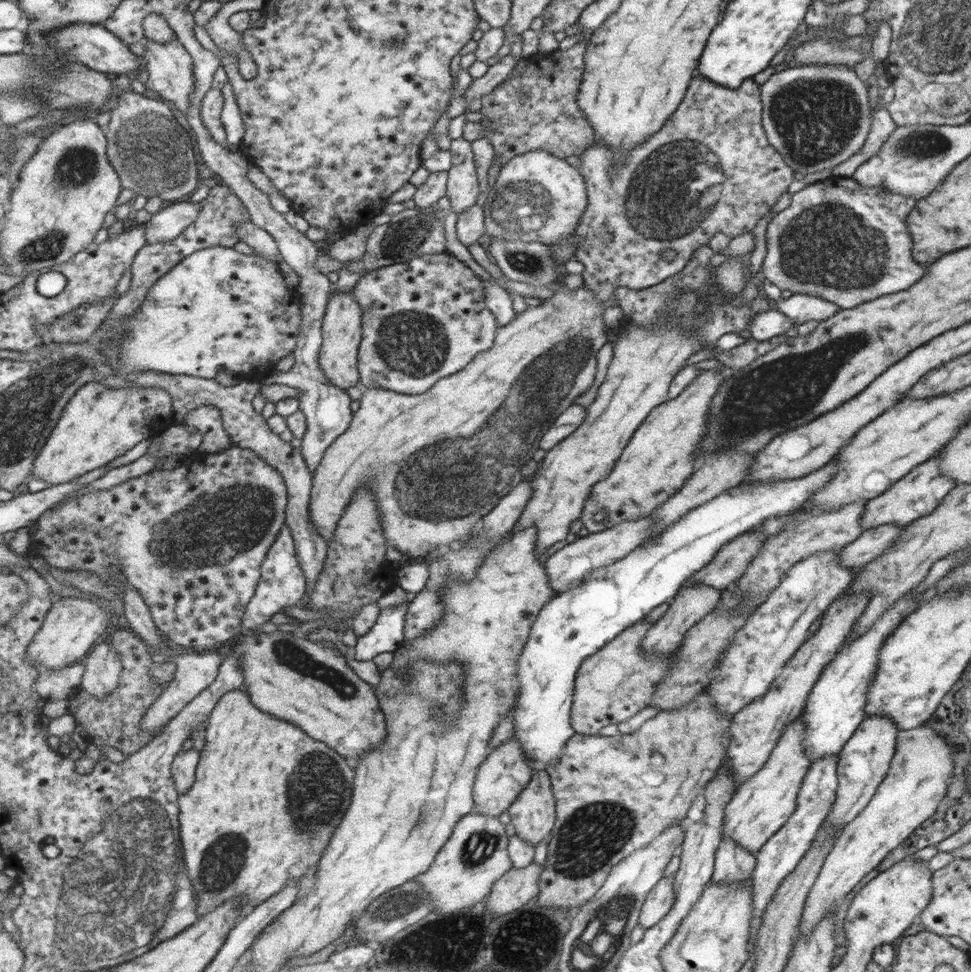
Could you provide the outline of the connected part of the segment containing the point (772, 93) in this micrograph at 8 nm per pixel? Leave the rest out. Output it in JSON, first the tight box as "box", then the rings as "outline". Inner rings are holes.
{"box":[759,65,871,175],"outline":[[[797,65],[773,73],[759,85],[762,93],[763,124],[769,143],[778,148],[791,169],[806,175],[837,167],[866,144],[871,130],[871,92],[859,79],[859,72],[847,65]]]}

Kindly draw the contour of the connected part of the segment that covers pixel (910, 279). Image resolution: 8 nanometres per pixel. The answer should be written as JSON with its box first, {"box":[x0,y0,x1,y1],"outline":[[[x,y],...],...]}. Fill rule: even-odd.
{"box":[758,176,928,309],"outline":[[[830,176],[828,179],[818,181],[814,184],[805,186],[805,188],[794,192],[791,195],[791,202],[785,210],[777,213],[775,217],[770,219],[765,230],[765,256],[760,266],[758,275],[772,282],[780,290],[790,290],[792,293],[816,296],[827,300],[831,304],[835,304],[839,309],[851,309],[859,307],[859,305],[868,301],[877,299],[878,296],[893,295],[899,291],[905,291],[907,287],[913,286],[928,270],[927,262],[919,263],[913,257],[913,241],[911,234],[906,227],[905,221],[908,215],[917,206],[917,202],[910,197],[901,197],[882,188],[866,187],[859,185],[857,181],[853,181],[849,177]]]}

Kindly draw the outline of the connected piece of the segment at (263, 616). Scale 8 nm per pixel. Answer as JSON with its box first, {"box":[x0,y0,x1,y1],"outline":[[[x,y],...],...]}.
{"box":[243,524,307,629],"outline":[[[286,524],[262,564],[262,580],[258,584],[254,598],[247,605],[247,614],[243,617],[245,629],[261,628],[277,612],[283,613],[285,608],[300,604],[307,595],[306,573],[303,572],[297,550],[298,547],[295,544],[293,528]]]}

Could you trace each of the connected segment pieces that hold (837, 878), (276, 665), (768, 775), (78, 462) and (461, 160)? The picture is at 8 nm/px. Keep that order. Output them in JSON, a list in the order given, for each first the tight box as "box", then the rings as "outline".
[{"box":[799,724,951,938],"outline":[[[923,724],[898,733],[897,750],[886,779],[879,784],[874,799],[838,832],[818,879],[811,887],[799,929],[801,938],[809,938],[815,926],[825,918],[823,912],[833,908],[835,900],[843,898],[861,877],[871,873],[890,850],[935,812],[939,800],[946,795],[951,770],[951,750],[935,730]]]},{"box":[233,628,386,758],"outline":[[[282,628],[271,633],[257,633],[242,637],[236,643],[233,653],[241,660],[241,670],[245,674],[242,689],[246,690],[263,713],[277,719],[291,720],[301,726],[309,736],[330,745],[341,756],[359,758],[377,748],[386,738],[386,720],[373,687],[360,680],[347,666],[347,658],[339,656],[337,650],[325,644],[305,639],[303,632]]]},{"box":[723,716,810,855],"outline":[[[799,716],[777,740],[777,746],[771,750],[761,770],[751,775],[746,783],[737,786],[724,811],[723,837],[731,839],[755,855],[770,836],[785,826],[795,810],[795,796],[798,796],[801,790],[801,780],[805,778],[807,768],[810,768],[810,759],[806,755],[805,735],[806,728]]]},{"box":[34,381,175,486],"outline":[[[93,381],[74,396],[34,463],[35,478],[50,486],[85,476],[175,424],[173,397],[161,387],[114,388]]]},{"box":[445,137,480,215],"outline":[[[462,137],[453,139],[449,150],[451,168],[446,172],[445,197],[451,207],[449,211],[459,215],[475,205],[475,199],[480,192],[470,141],[463,140]]]}]

